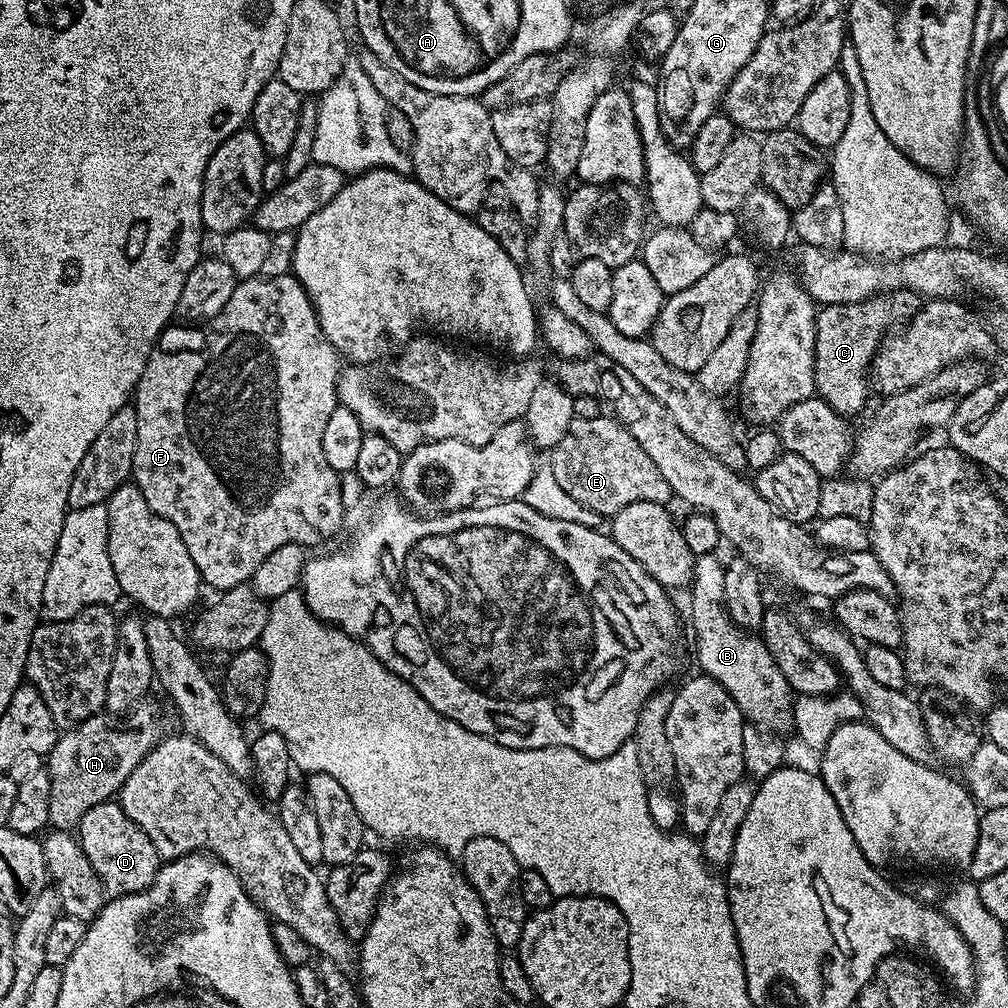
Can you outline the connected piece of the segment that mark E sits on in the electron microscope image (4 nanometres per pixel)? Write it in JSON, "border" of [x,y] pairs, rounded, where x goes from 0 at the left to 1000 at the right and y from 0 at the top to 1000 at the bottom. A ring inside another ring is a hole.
{"border":[[[596,411],[593,415],[565,419],[562,435],[546,445],[550,474],[554,474],[558,486],[562,486],[565,494],[577,498],[577,502],[585,502],[585,506],[597,514],[610,512],[613,506],[625,502],[625,498],[644,496],[662,501],[668,490],[661,474],[657,474],[653,462],[649,462],[641,446],[637,446],[622,424],[614,416],[604,413]]]}

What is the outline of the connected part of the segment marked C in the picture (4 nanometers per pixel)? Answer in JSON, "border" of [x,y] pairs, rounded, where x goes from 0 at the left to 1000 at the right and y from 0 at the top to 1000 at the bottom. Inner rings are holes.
{"border":[[[890,286],[880,292],[873,292],[860,304],[856,301],[816,303],[810,312],[810,393],[818,397],[832,413],[846,415],[851,412],[861,397],[862,369],[875,336],[874,330],[865,326],[865,316],[873,317],[876,313],[882,313],[885,317],[900,319],[914,305],[914,294],[901,286]]]}

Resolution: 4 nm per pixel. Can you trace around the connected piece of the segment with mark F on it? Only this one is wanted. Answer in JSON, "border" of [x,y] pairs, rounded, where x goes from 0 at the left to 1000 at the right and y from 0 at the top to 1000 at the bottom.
{"border":[[[287,272],[284,274],[251,274],[235,281],[232,292],[228,292],[228,300],[220,304],[216,312],[197,323],[184,323],[172,320],[159,330],[151,345],[149,355],[141,367],[141,375],[135,381],[133,404],[137,415],[137,435],[133,446],[130,475],[141,486],[141,494],[145,494],[145,502],[153,506],[165,518],[173,518],[177,530],[181,530],[181,538],[185,538],[185,546],[188,546],[188,554],[192,554],[192,562],[196,562],[198,574],[213,585],[235,583],[237,579],[246,579],[250,571],[276,546],[276,542],[285,540],[317,540],[325,536],[341,520],[343,506],[339,502],[338,469],[332,468],[323,458],[323,449],[319,446],[319,431],[323,428],[323,418],[335,403],[333,381],[337,377],[339,354],[331,342],[323,335],[319,323],[313,314],[313,306],[310,297],[304,292],[300,280]]]}

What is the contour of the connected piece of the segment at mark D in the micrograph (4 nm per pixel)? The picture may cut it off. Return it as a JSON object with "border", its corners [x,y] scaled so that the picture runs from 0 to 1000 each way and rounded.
{"border":[[[115,796],[98,798],[93,800],[93,804],[85,804],[85,808],[81,808],[77,832],[85,851],[89,851],[89,859],[93,859],[93,867],[97,867],[104,886],[111,891],[133,887],[148,881],[153,875],[161,856],[153,835],[149,835],[149,831],[145,831],[142,823],[120,804],[118,797]]]}

